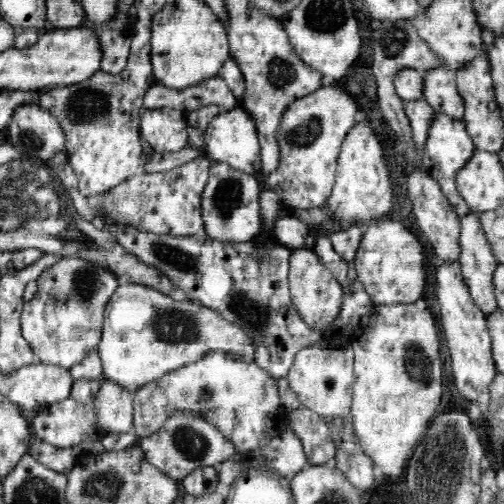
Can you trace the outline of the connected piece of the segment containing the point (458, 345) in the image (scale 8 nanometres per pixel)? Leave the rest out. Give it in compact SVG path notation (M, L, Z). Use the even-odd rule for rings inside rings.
M458 261L438 263L436 288L436 300L440 305L438 320L442 322L442 332L448 344L454 384L464 398L478 403L487 417L490 408L489 386L496 372L486 314L476 306L469 294Z

